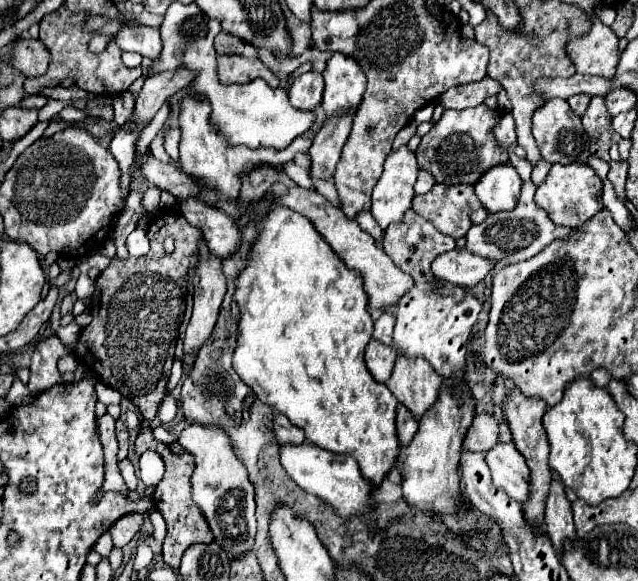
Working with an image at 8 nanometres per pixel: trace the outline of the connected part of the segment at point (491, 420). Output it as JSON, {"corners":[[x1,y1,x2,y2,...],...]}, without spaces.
{"corners":[[477,412,463,446,473,452,487,452,491,446,497,444,497,436,499,436,499,424,493,412]]}

